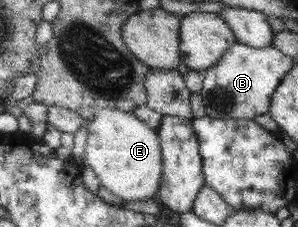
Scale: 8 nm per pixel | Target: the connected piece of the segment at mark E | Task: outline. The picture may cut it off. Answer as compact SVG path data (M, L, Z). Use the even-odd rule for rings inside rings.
M115 108L99 111L97 116L87 123L89 136L85 163L96 173L101 185L123 201L157 200L164 170L163 150L157 130L143 122L137 115Z

